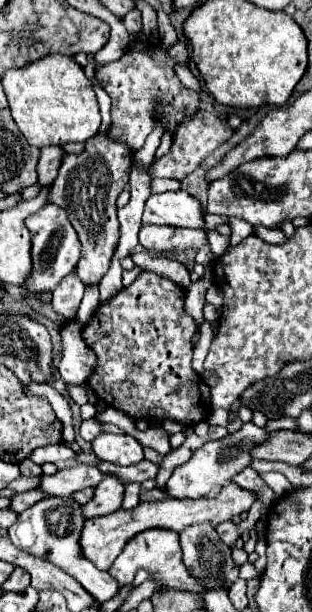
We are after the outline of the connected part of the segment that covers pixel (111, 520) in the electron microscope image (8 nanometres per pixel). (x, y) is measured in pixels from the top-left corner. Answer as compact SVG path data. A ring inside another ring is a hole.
M236 483L222 487L222 491L218 493L216 499L206 499L206 497L202 497L202 499L172 499L170 497L164 501L142 501L138 507L134 507L130 511L118 509L110 515L88 519L84 523L84 535L80 539L80 545L84 547L84 555L88 555L88 559L92 559L92 563L96 563L96 567L108 571L110 565L114 563L114 559L126 547L126 543L134 535L138 535L140 531L162 527L162 529L172 529L172 531L180 533L194 523L210 523L212 527L218 527L220 523L230 521L234 515L248 511L252 503L254 503L252 495L248 495L248 491L244 491Z

